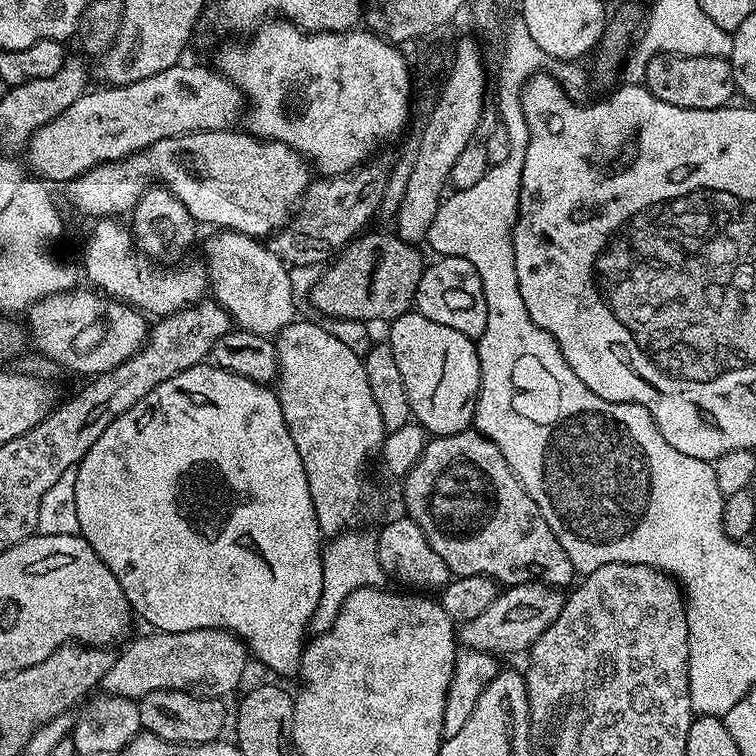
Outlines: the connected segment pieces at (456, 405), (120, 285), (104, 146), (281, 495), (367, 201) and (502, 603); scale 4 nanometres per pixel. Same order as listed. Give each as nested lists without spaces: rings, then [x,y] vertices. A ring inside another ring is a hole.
[[[415,310],[402,313],[391,321],[389,328],[392,329],[386,343],[394,350],[415,423],[433,437],[469,431],[476,418],[476,399],[480,393],[477,341],[458,334],[458,330],[450,330],[450,326],[430,322],[430,318]]]
[[[100,218],[93,223],[96,225],[93,226],[92,237],[88,240],[84,262],[84,272],[88,275],[88,280],[92,283],[89,285],[93,289],[152,318],[169,316],[180,308],[187,308],[188,305],[205,299],[210,281],[203,263],[144,268],[146,260],[138,251],[135,240],[132,239],[131,227],[127,223],[120,223],[124,222],[116,218]],[[184,266],[185,268],[180,268]]]
[[[181,62],[170,70],[162,70],[162,74],[154,74],[138,82],[119,86],[100,86],[97,92],[89,91],[79,96],[61,116],[55,116],[49,124],[44,124],[32,135],[26,148],[29,164],[27,167],[29,169],[32,167],[37,177],[49,182],[55,180],[67,182],[83,172],[89,172],[99,164],[111,160],[124,160],[133,152],[141,152],[143,148],[148,148],[162,138],[181,136],[187,132],[219,132],[235,125],[232,123],[240,112],[240,104],[242,112],[240,89],[211,67],[195,68],[194,65],[187,64]]]
[[[211,362],[195,364],[190,370],[182,370],[182,374],[174,374],[174,378],[170,378],[154,390],[150,390],[150,394],[146,394],[146,398],[134,402],[134,406],[130,406],[130,410],[126,410],[126,414],[114,418],[114,422],[110,422],[110,426],[106,426],[106,430],[102,430],[102,438],[98,438],[98,442],[94,442],[94,446],[90,446],[90,450],[74,469],[76,473],[74,506],[78,506],[79,535],[83,536],[86,542],[90,542],[94,554],[98,554],[98,558],[102,558],[102,562],[106,562],[106,566],[110,566],[110,574],[114,574],[114,578],[118,578],[118,582],[126,594],[129,609],[139,619],[141,616],[149,624],[147,626],[149,629],[157,632],[185,632],[186,630],[202,630],[203,628],[225,628],[226,631],[240,637],[247,644],[249,653],[255,659],[257,656],[270,671],[277,672],[280,676],[295,677],[300,671],[300,658],[302,645],[306,640],[304,632],[306,633],[308,628],[308,619],[314,614],[314,606],[318,606],[318,598],[322,598],[322,562],[324,561],[322,543],[320,544],[322,533],[318,526],[318,514],[314,514],[314,502],[310,498],[310,482],[306,482],[306,470],[302,466],[302,458],[298,458],[298,446],[294,446],[294,438],[290,438],[290,430],[286,426],[286,418],[282,414],[280,397],[273,389],[272,392],[270,389],[271,387],[255,384],[250,378],[242,378],[238,374],[227,372],[225,368],[218,368]]]
[[[371,164],[355,169],[351,174],[343,176],[329,176],[316,178],[308,185],[295,212],[292,213],[287,224],[278,232],[273,232],[270,237],[272,253],[288,266],[310,266],[311,264],[323,265],[333,257],[344,251],[357,236],[368,226],[370,218],[374,218],[378,206],[381,204],[385,192],[387,173]]]
[[[525,582],[505,587],[494,602],[486,610],[482,610],[482,614],[478,614],[478,618],[463,621],[458,632],[459,643],[464,648],[473,648],[479,652],[523,653],[531,649],[533,642],[552,625],[554,618],[562,614],[565,599],[565,593],[559,587],[539,582]]]

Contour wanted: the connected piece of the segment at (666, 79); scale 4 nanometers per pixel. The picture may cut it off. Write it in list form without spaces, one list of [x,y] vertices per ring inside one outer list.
[[[661,52],[646,66],[643,83],[648,91],[670,106],[690,110],[727,108],[737,95],[731,59],[722,56],[680,56],[677,52]]]

